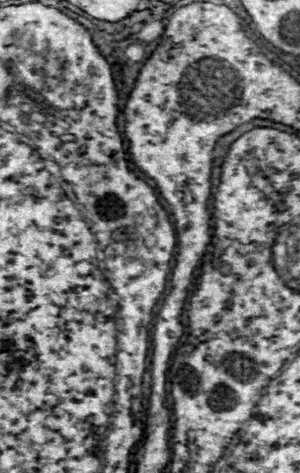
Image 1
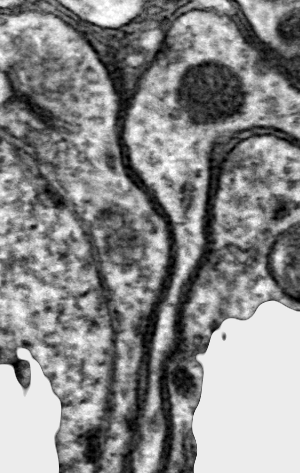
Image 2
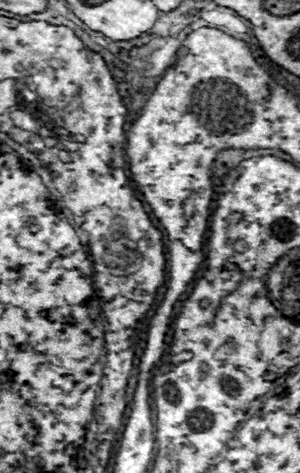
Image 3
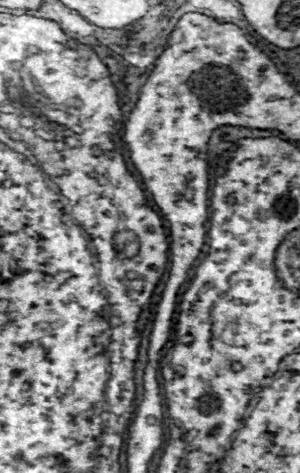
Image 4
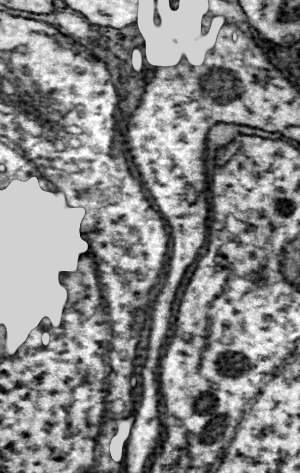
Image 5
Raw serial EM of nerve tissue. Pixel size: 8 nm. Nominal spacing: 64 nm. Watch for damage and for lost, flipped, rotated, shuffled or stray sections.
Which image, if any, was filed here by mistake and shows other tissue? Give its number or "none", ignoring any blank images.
none

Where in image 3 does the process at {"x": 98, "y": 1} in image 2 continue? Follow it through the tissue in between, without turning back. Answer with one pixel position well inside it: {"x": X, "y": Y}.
{"x": 110, "y": 0}

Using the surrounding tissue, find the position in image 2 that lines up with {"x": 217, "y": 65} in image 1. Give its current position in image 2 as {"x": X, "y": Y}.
{"x": 216, "y": 72}

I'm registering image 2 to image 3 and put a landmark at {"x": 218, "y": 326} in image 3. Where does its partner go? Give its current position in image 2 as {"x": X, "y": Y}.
{"x": 224, "y": 308}

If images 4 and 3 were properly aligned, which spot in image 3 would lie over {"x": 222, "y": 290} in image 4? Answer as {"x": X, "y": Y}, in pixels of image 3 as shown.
{"x": 217, "y": 308}

